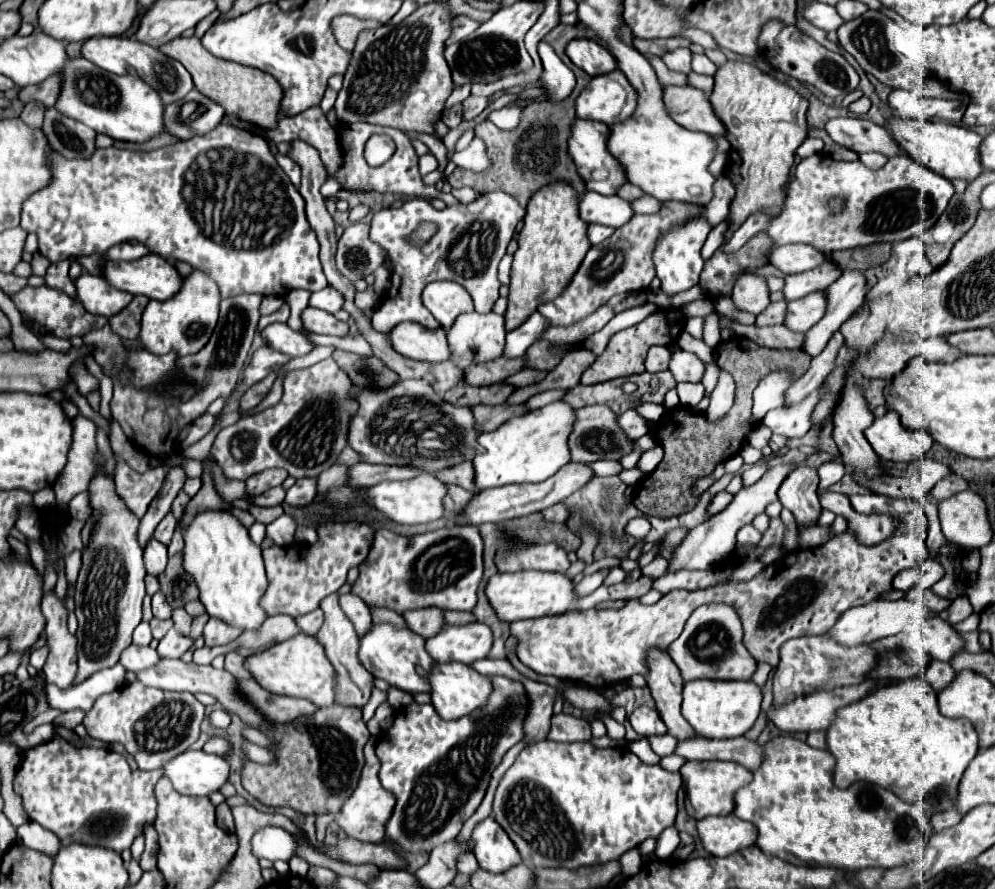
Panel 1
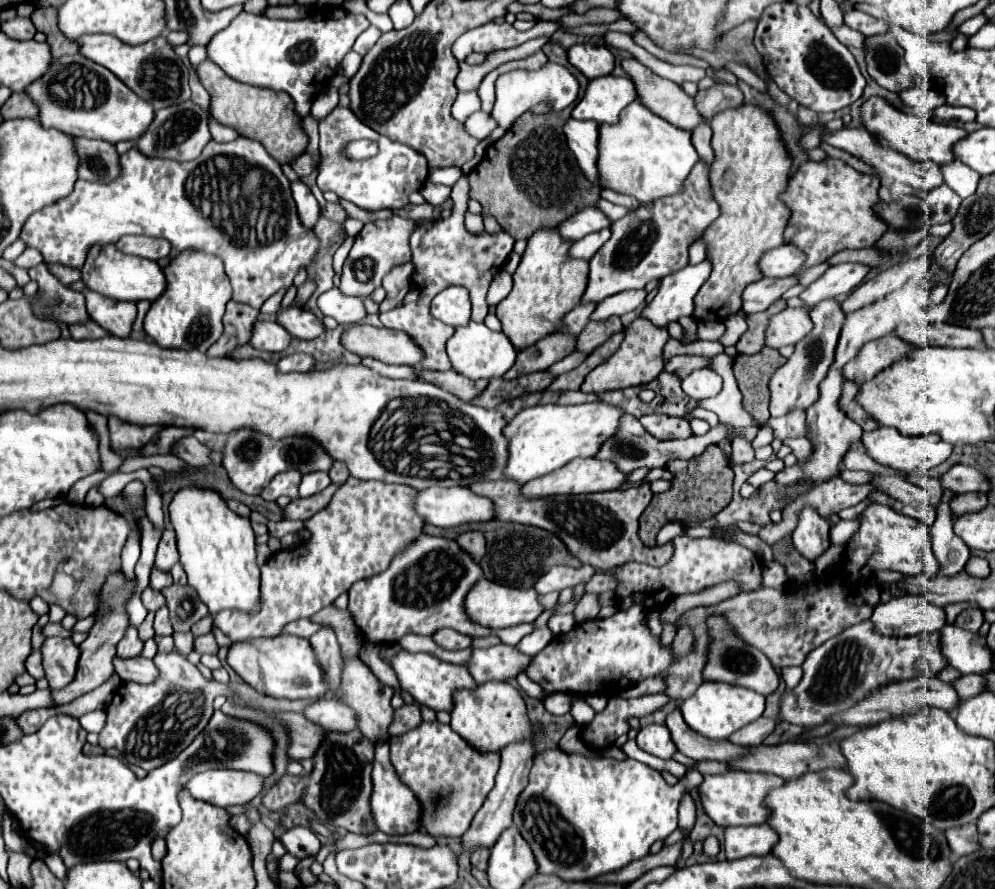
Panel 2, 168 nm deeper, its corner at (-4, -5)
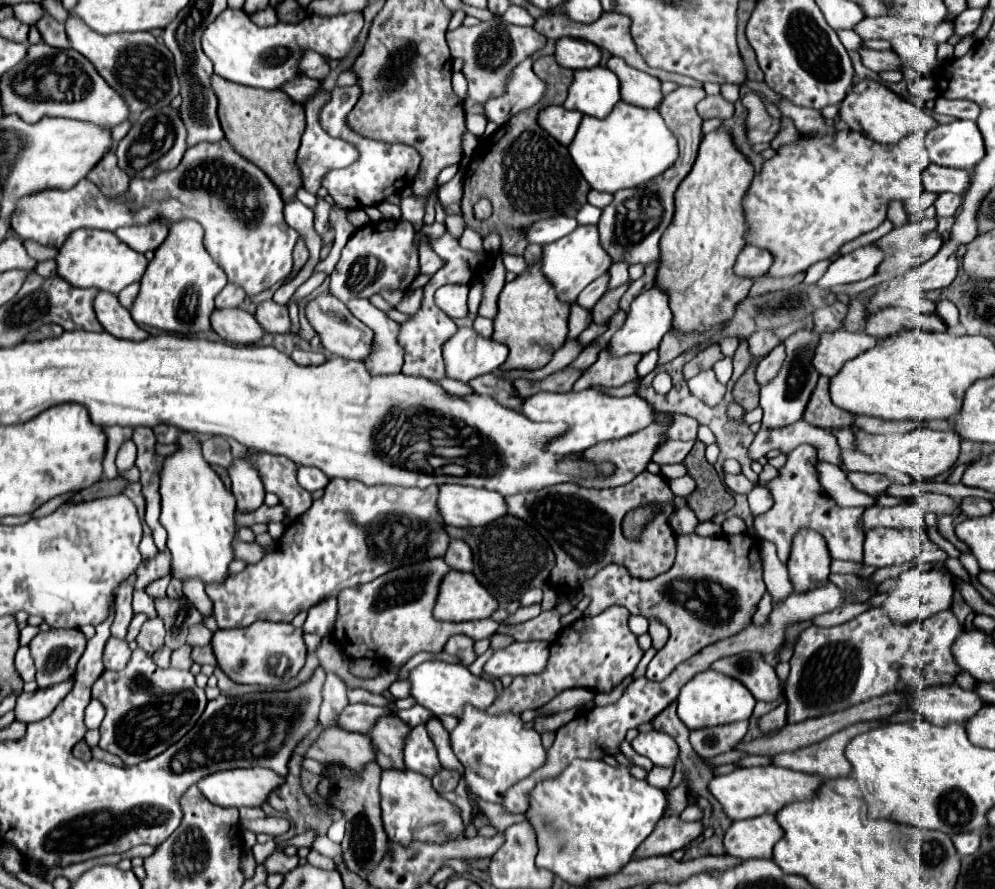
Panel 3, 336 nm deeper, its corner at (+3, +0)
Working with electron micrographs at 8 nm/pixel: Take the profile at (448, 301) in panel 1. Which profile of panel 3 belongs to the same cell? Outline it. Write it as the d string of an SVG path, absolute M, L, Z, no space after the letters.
M445 284L435 292L435 304L453 320L465 318L469 288L469 284Z

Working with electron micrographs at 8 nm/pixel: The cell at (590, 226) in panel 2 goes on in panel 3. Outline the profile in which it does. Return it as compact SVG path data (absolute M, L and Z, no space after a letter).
M567 216L539 220L537 224L525 228L525 240L529 244L543 246L543 244L549 244L549 242L555 242L555 240L567 236L575 228L577 228L577 220L575 218L567 218Z

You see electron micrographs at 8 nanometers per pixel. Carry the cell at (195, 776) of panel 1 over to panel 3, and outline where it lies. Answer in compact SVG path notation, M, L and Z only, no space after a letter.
M241 768L241 770L221 770L215 774L205 776L203 780L197 782L197 788L205 794L205 798L217 806L263 806L273 790L277 790L285 780L269 770L269 768Z

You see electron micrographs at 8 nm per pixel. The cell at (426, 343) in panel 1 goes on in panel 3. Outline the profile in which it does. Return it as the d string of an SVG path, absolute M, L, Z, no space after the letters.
M323 292L315 300L311 300L305 306L305 316L313 326L313 330L317 332L317 336L321 338L323 348L329 350L331 354L341 358L351 358L351 360L363 360L373 350L373 340L371 340L373 332L361 320L357 320L349 312L349 308L341 300L337 300L331 292Z

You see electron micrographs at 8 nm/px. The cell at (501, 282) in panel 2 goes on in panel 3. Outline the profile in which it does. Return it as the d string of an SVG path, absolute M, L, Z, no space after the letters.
M473 284L469 292L469 312L477 316L477 308L481 304L481 294L483 294L483 284Z

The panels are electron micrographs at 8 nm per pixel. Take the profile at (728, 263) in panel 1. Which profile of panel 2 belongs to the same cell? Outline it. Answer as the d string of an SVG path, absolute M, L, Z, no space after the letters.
M742 103L740 107L724 109L712 117L710 127L714 131L712 147L716 155L710 167L710 181L712 181L712 193L716 193L716 201L720 201L720 217L706 229L702 237L708 243L706 257L712 263L712 275L700 287L700 293L694 297L694 305L696 305L694 317L698 321L708 321L708 319L724 321L728 315L740 311L744 287L764 277L758 267L762 255L782 245L782 233L790 219L790 207L780 197L788 187L792 157L782 139L782 131L776 125L776 119L772 117L770 111L766 111L760 105Z

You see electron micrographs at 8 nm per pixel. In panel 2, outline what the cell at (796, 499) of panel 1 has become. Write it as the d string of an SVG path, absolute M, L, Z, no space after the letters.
M804 505L798 515L798 525L792 533L792 543L808 561L814 561L830 547L828 531L830 523L812 505Z

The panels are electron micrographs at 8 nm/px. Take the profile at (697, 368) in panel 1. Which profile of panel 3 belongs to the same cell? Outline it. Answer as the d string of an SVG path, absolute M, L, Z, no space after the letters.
M705 370L705 372L697 374L687 384L689 384L689 390L697 398L701 398L707 406L719 406L723 402L725 386L715 378L715 372L713 370Z

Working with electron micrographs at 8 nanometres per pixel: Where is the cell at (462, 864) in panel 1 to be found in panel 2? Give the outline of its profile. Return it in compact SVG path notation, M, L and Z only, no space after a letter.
M480 847L471 856L471 865L478 870L485 871L488 867L488 859L490 856L490 849Z

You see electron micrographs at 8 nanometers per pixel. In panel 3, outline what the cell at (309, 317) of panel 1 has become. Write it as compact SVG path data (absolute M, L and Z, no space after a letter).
M273 300L261 302L257 306L255 312L257 322L261 324L261 328L265 328L265 332L273 332L273 334L285 334L291 330L291 320L289 320L289 312L285 306L275 304Z

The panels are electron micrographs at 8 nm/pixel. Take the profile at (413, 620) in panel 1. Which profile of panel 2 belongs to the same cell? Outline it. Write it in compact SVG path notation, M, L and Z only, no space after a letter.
M438 629L438 631L432 635L432 639L434 639L440 647L444 647L444 649L466 649L466 647L470 647L470 637L458 633L458 631L454 631L454 629Z

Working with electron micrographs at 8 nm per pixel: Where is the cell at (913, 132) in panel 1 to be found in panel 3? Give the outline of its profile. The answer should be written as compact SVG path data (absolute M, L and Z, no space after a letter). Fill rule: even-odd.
M869 78L851 86L847 96L839 104L839 120L843 120L851 130L859 130L859 126L861 126L861 132L867 138L877 140L879 144L895 144L897 140L905 138L911 132L925 136L925 132L929 132L929 128L933 128L933 124L937 124L931 116L927 116L913 102L903 100L895 92L891 92L887 86L883 86L881 82L875 82ZM859 88L863 88L863 90L859 92Z

